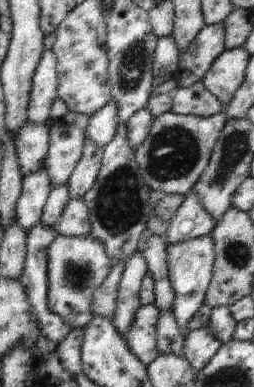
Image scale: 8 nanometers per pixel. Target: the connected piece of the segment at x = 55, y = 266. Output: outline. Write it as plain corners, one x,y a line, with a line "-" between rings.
57,234
47,248
48,293
47,306
59,315
72,329
84,329
93,318
91,298
93,292
105,282
112,267
112,261
105,246
93,236
68,237

